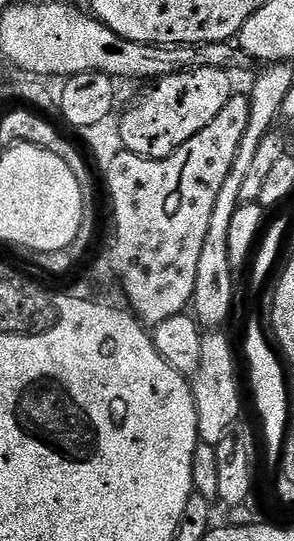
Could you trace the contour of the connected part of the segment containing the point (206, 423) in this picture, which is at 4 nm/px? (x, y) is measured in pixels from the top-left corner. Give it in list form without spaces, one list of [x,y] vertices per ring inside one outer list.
[[[212,330],[204,334],[202,359],[199,360],[199,367],[190,382],[198,412],[200,441],[203,445],[215,447],[237,425],[240,414],[240,394],[236,380],[234,354],[229,340],[220,333],[222,332]]]

